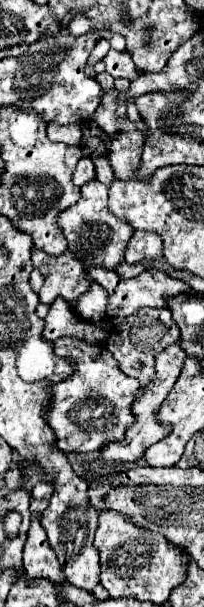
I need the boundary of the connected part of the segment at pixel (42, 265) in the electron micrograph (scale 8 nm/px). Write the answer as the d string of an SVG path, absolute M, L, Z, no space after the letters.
M34 248L32 262L34 268L38 268L44 276L44 286L38 292L40 302L48 304L52 298L62 296L72 306L72 302L76 302L76 298L88 290L86 270L76 258L72 258L72 254L64 252L60 256L50 256Z

